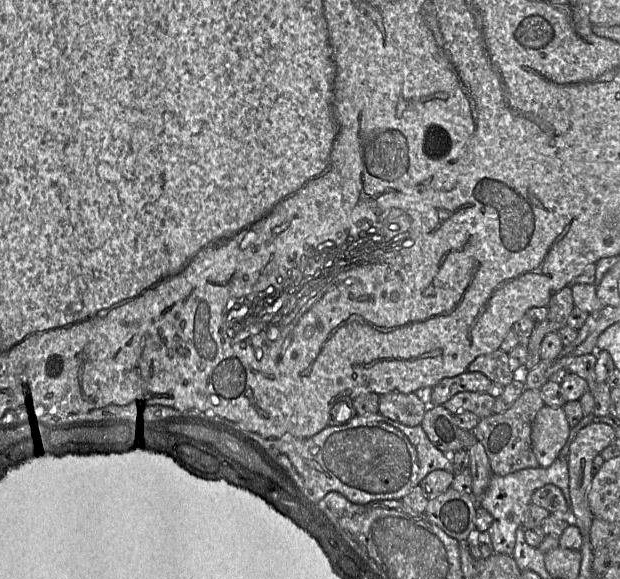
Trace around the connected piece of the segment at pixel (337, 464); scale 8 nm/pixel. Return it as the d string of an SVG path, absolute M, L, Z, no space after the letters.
M379 412L367 415L356 414L348 422L339 426L328 425L310 438L293 436L268 438L253 432L243 433L258 442L275 461L282 465L303 493L315 503L330 491L339 492L349 501L357 504L367 504L377 500L398 500L419 485L428 473L438 470L438 466L450 468L453 472L451 456L434 446L420 425L405 426Z

